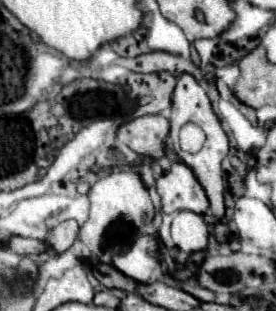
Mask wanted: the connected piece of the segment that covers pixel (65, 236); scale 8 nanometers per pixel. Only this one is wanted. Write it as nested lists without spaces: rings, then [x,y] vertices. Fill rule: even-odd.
[[[62,221],[56,227],[52,227],[50,235],[46,237],[46,241],[52,245],[52,249],[48,249],[48,255],[64,253],[74,243],[76,233],[78,233],[76,221]]]

